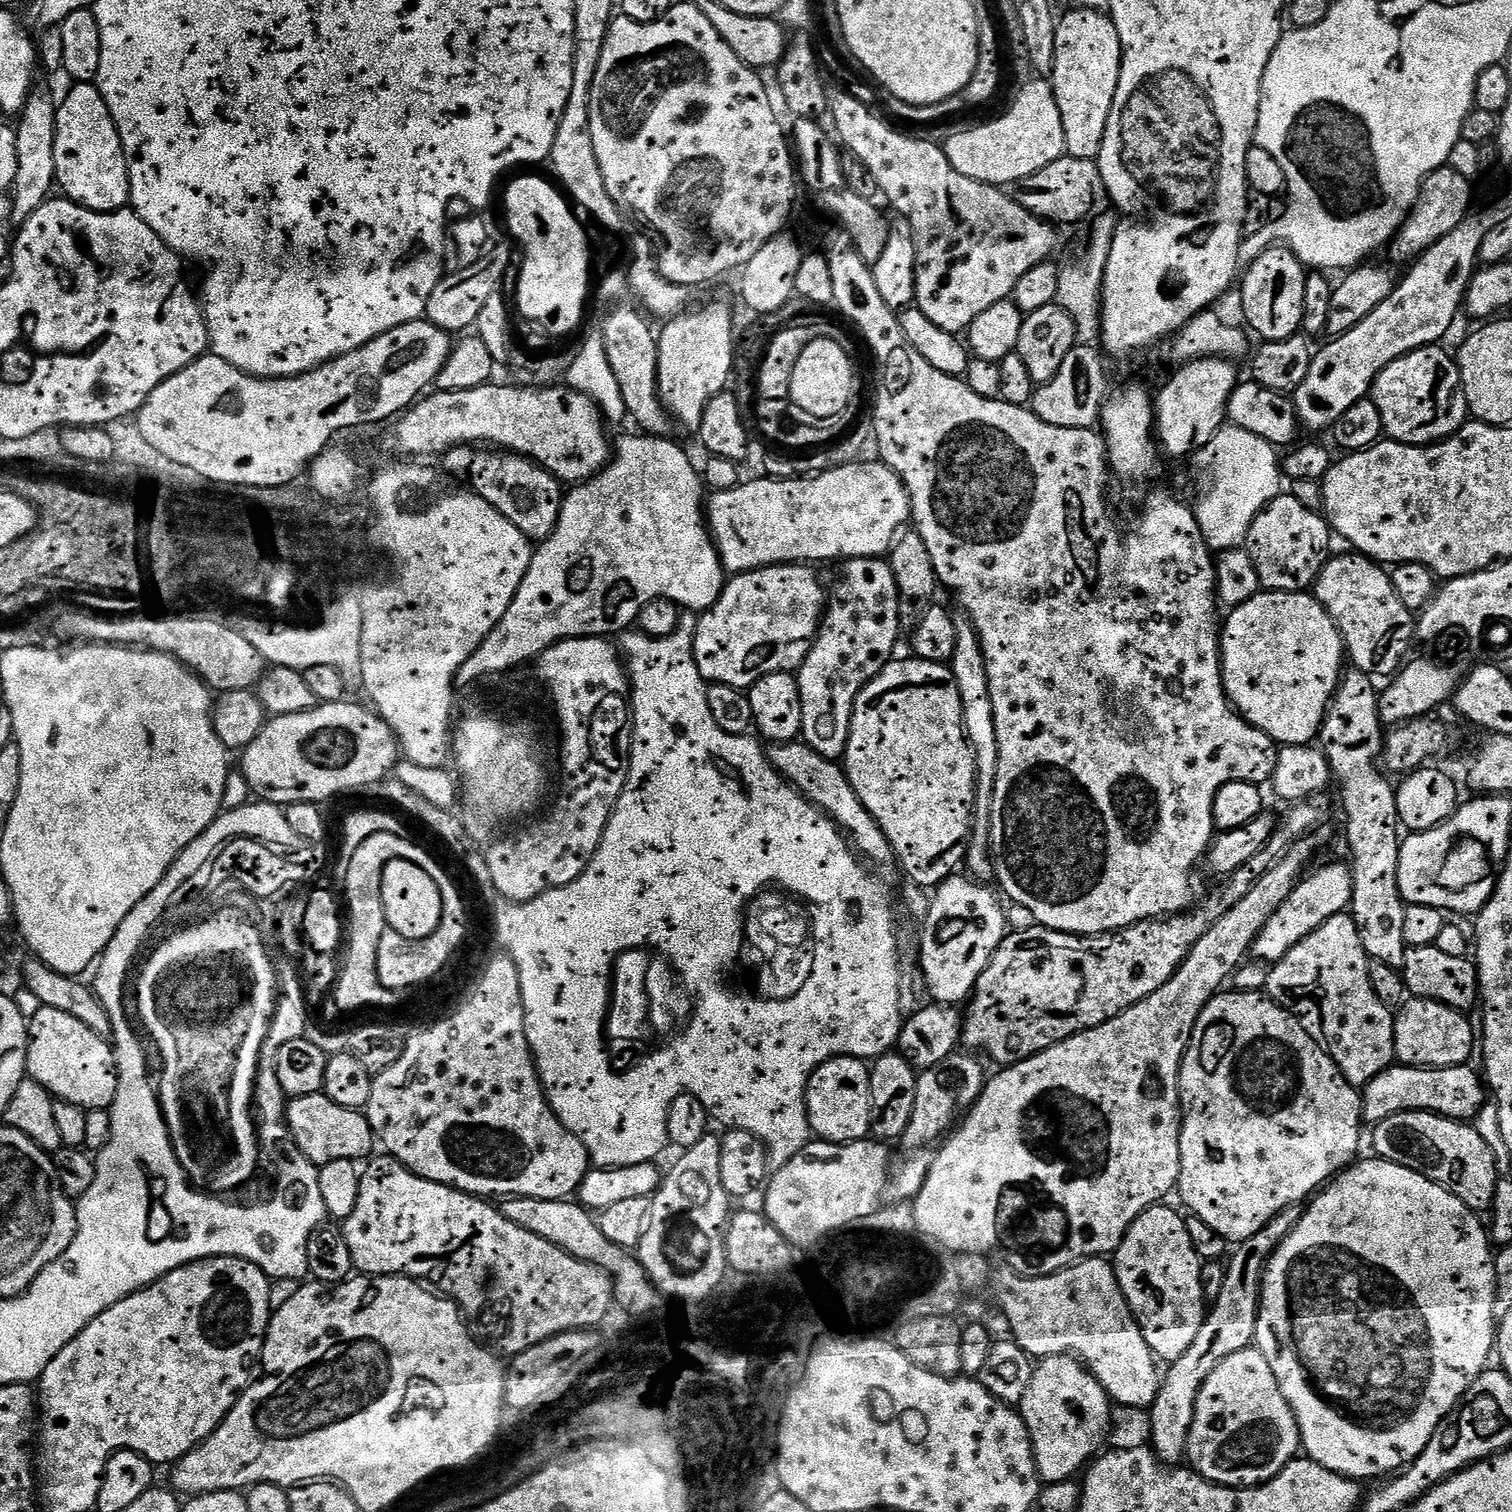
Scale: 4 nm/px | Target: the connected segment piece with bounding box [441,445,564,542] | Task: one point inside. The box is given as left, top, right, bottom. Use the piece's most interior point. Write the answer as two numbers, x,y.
521,490

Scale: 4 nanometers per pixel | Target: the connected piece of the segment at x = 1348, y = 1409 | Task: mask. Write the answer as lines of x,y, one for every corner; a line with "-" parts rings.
1371,1159
1353,1163
1327,1187
1317,1191
1307,1205
1309,1208
1301,1211
1299,1222
1269,1258
1264,1270
1264,1285
1260,1288
1260,1313
1254,1341
1266,1362
1270,1362
1270,1370
1274,1370
1274,1378
1278,1378
1282,1394
1294,1410
1307,1459
1357,1482
1372,1480
1387,1472
1399,1473
1420,1457
1432,1435
1463,1401
1468,1387
1489,1367
1488,1359
1494,1356
1498,1327
1494,1318
1494,1248
1490,1243
1489,1229
1480,1225
1481,1217
1470,1212
1457,1196
1450,1194
1450,1190
1430,1182
1430,1178
1421,1172
1398,1166
1389,1160

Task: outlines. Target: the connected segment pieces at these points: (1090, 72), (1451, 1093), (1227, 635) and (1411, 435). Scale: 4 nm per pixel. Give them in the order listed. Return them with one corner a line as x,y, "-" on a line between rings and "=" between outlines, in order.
1078,6
1057,19
1050,83
1058,102
1058,114
1062,114
1064,151
1067,155
1087,160
1099,157
1102,138
1106,134
1106,118
1110,118
1114,90
1118,90
1120,60
1123,57
1118,30
1111,15
1103,16
1085,6
=
1468,1064
1449,1068
1388,1068
1362,1090
1363,1123
1375,1126
1394,1114
1419,1111
1435,1112
1437,1116
1448,1116
1461,1122
1471,1121
1486,1103
1486,1084
1481,1073
1477,1069
1476,1072
=
1262,590
1250,602
1231,609
1222,624
1220,638
1220,666
1224,674
1224,691
1227,692
1233,708
1239,710
1244,719
1258,730
1262,730
1277,745
1311,745
1319,737
1320,726
1324,723
1324,716
1328,713
1328,705
1332,702
1332,695
1340,685
1342,673
1346,668
1346,649
1344,639
1330,613
1323,608
1313,595
1308,592
1270,592
=
1441,345
1422,347
1383,368
1372,384
1370,398
1382,414
1385,435
1400,444
1424,447
1439,443
1463,428
1469,417
1460,368

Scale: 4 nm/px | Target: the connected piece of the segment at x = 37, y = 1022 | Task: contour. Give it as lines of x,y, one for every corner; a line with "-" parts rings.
41,1006
28,1026
27,1079
38,1082
56,1100
65,1100
85,1110
111,1109
118,1090
116,1059
111,1043
82,1026
78,1018

